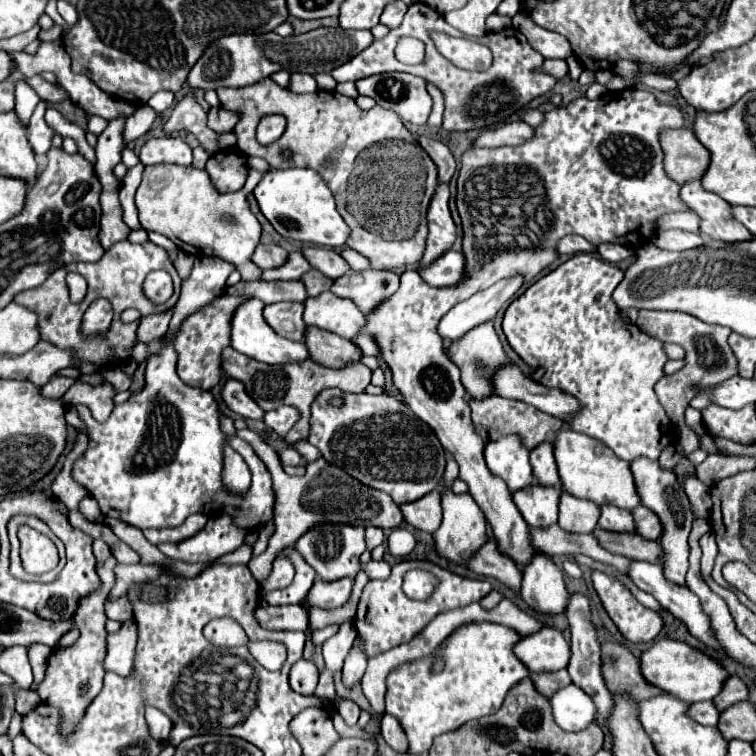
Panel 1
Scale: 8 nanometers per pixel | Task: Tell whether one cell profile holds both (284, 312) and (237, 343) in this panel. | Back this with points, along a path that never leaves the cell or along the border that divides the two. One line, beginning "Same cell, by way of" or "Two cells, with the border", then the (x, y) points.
Two cells, with the border (266, 306), (264, 308), (265, 319), (281, 337), (291, 341), (304, 342)

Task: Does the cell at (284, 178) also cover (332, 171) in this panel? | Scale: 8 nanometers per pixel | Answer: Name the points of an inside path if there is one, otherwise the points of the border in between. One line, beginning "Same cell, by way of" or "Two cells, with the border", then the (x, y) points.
Two cells, with the border (271, 168), (311, 168), (323, 176), (325, 183), (333, 192), (337, 211), (339, 211), (350, 227), (350, 237), (346, 247)

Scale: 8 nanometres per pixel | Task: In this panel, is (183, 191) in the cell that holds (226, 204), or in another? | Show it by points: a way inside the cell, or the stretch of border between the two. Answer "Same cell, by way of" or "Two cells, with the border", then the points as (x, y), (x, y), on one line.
Same cell, by way of (201, 211)

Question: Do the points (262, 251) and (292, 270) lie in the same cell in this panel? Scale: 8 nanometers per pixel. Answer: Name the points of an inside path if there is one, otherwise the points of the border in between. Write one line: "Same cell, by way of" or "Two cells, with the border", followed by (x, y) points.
Two cells, with the border (264, 270), (271, 270), (276, 269), (277, 267), (284, 266), (284, 264), (287, 262), (289, 252)

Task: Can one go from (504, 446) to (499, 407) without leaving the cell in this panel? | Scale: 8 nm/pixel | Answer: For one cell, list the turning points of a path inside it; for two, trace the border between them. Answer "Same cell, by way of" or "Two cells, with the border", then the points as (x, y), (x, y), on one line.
Two cells, with the border (486, 442), (497, 440), (505, 435), (517, 434), (520, 435), (523, 445), (530, 450)

